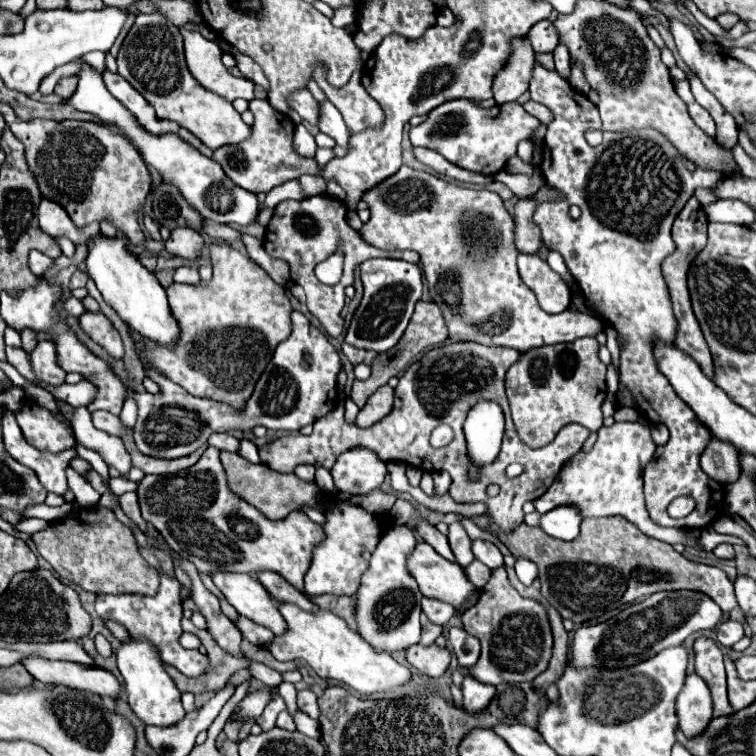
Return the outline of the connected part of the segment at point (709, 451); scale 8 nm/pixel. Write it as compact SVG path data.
M712 435L708 447L702 453L700 465L702 465L702 471L710 479L714 479L714 481L718 481L722 485L734 483L738 479L738 475L740 475L740 463L738 463L736 447L732 447L730 443L720 441L714 435Z

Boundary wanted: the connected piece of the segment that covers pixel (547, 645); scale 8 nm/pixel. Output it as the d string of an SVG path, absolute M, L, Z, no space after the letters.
M504 567L494 569L486 587L480 589L480 603L470 607L462 615L464 631L480 639L482 655L474 667L472 675L488 685L500 683L520 683L532 681L536 675L546 671L552 657L552 627L548 621L546 607L536 599L522 597L508 581Z

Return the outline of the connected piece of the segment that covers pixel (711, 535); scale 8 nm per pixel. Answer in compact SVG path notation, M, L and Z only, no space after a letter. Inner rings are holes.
M706 526L701 529L700 546L703 551L711 552L717 545L721 543L745 545L742 539L733 535L719 534L712 526Z

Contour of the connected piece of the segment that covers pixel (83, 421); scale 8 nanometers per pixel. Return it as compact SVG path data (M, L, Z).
M76 407L74 409L72 427L74 427L74 435L76 435L78 443L82 443L84 447L100 453L100 457L108 465L114 465L122 475L126 475L130 471L132 463L130 463L130 455L124 449L122 439L114 437L114 435L108 435L104 431L98 431L92 425L90 411L86 407Z

